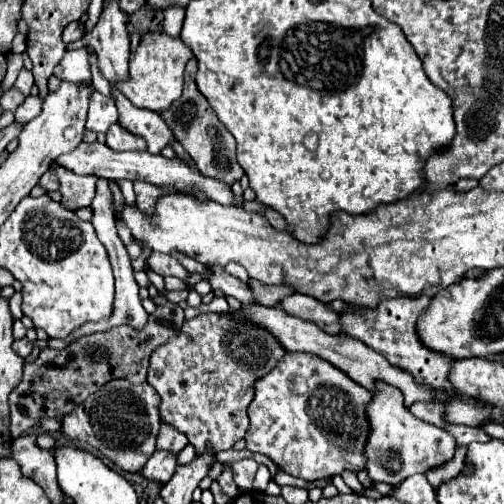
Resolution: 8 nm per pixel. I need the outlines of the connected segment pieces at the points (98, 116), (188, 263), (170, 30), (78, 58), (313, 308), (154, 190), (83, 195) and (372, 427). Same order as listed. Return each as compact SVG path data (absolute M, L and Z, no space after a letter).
M93 91L89 97L87 129L95 131L95 133L105 133L113 123L117 123L115 101L99 91Z
M172 253L174 257L179 259L179 262L190 272L197 274L207 274L208 269L205 265L195 261L195 259L191 259L190 257L185 257L185 255L181 255L180 253Z
M173 7L173 9L165 11L163 31L169 37L179 37L179 31L181 31L181 25L183 25L183 17L185 17L185 9L183 7Z
M81 47L75 51L67 51L61 63L55 67L55 75L69 83L89 85L91 83L91 47Z
M293 293L289 297L285 297L283 301L277 303L283 311L287 311L289 315L295 315L295 317L301 317L305 321L311 321L315 323L319 329L327 331L327 333L341 333L339 329L339 319L337 319L337 313L331 311L325 303L309 297L309 295L301 295L301 293Z
M135 183L135 195L137 195L137 205L145 207L145 211L149 211L149 207L153 207L153 199L157 199L157 195L161 195L161 191L173 191L173 187L153 187L151 183Z
M51 163L49 171L57 175L59 179L59 193L61 193L61 205L69 211L77 211L79 207L89 207L97 189L97 175L85 175L77 177L75 173L63 169L59 163Z
M377 381L371 401L365 407L369 421L369 437L365 445L367 473L373 481L385 481L391 485L401 483L409 475L425 473L431 467L447 463L455 453L455 439L441 427L429 425L417 419L409 407L405 407L401 391L397 387Z

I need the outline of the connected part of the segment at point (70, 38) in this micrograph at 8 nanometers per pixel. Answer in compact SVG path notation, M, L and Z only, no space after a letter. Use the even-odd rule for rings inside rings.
M69 23L65 29L63 29L63 41L69 45L77 39L83 37L83 23Z

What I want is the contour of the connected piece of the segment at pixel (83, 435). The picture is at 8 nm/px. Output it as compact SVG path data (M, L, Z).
M111 379L101 391L89 395L73 413L61 419L61 433L71 441L83 441L111 459L123 471L135 473L149 461L155 451L157 433L161 427L159 417L159 395L147 383L133 385L127 379Z

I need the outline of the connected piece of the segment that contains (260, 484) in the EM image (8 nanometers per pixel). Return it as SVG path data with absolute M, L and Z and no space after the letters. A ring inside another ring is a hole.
M259 465L259 471L257 471L257 475L255 475L253 489L255 489L255 491L265 491L265 487L267 487L269 479L271 479L271 473L269 473L267 465Z

